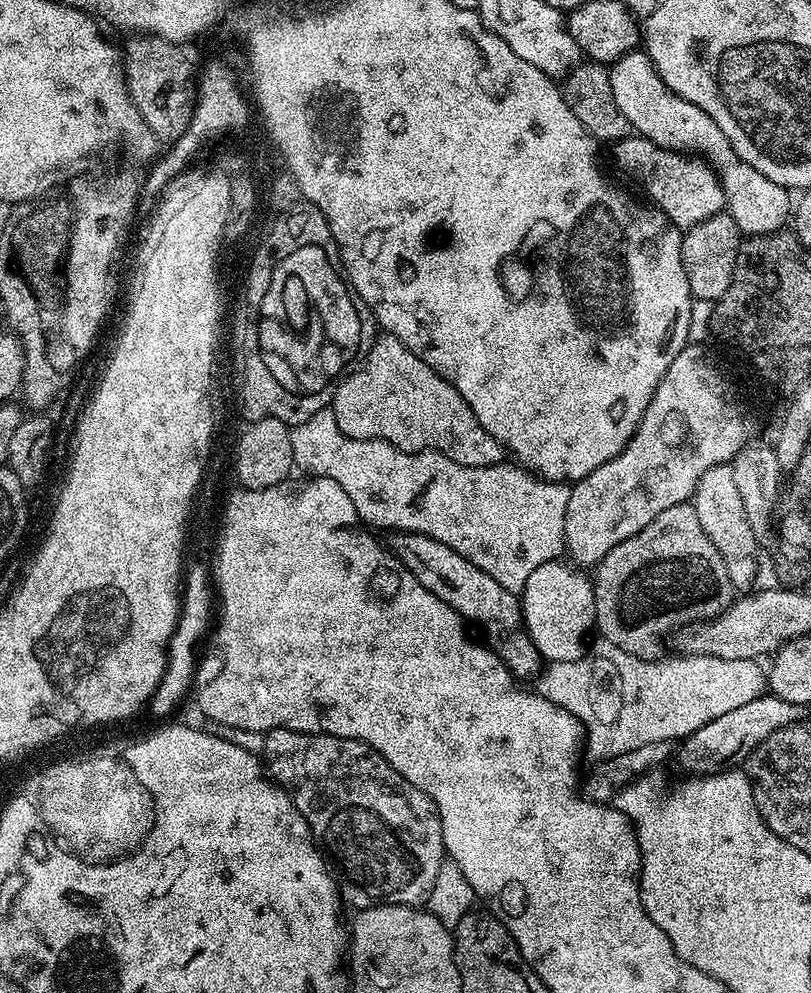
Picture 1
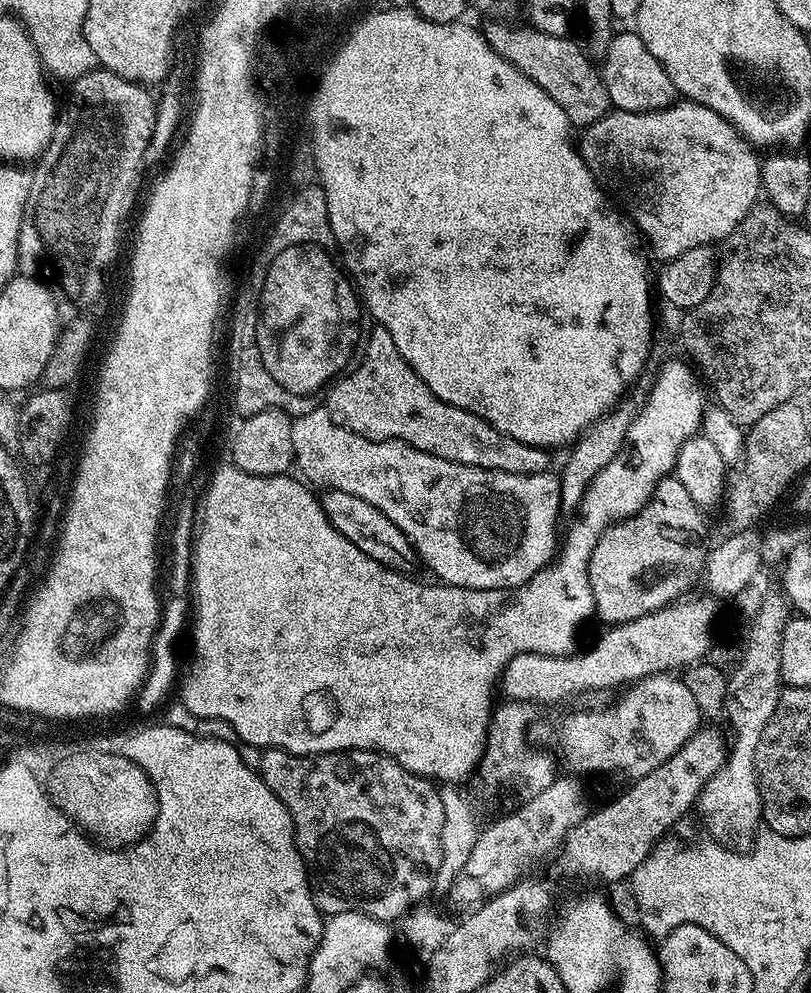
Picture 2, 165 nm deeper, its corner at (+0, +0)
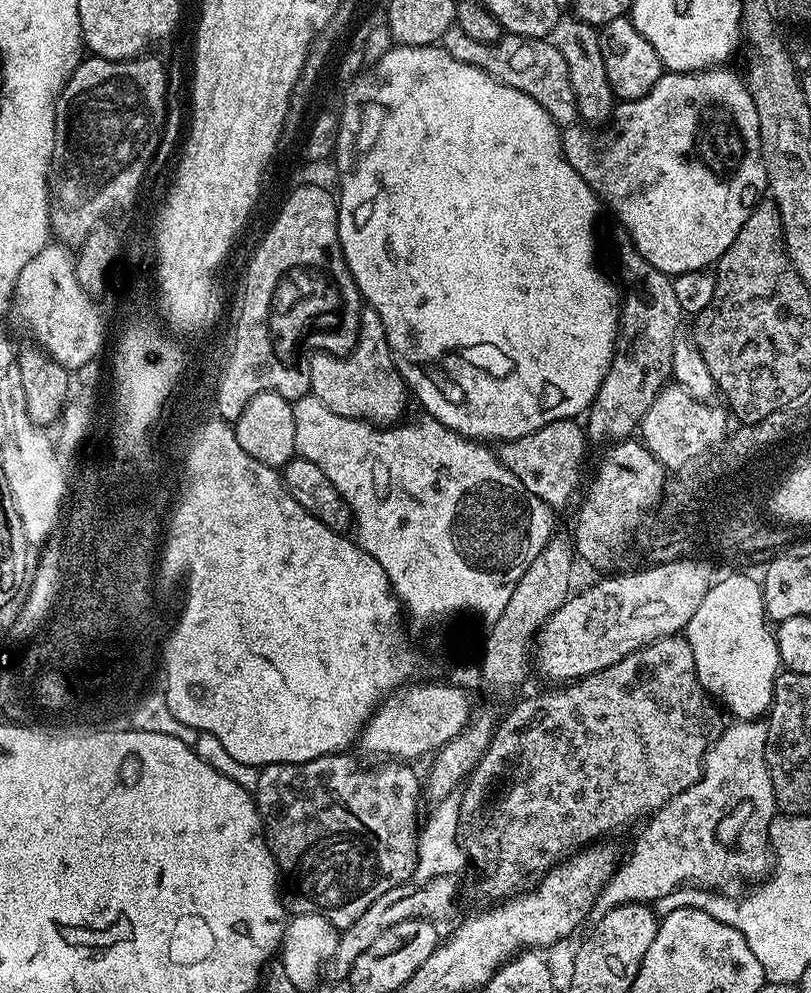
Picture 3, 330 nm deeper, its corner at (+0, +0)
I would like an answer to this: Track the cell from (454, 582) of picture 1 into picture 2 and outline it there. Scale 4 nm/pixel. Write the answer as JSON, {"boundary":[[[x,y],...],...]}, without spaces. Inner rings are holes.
{"boundary":[[[337,488],[321,491],[319,498],[322,510],[326,514],[326,518],[330,518],[334,530],[338,530],[338,534],[342,534],[342,538],[354,542],[354,546],[358,546],[358,550],[362,550],[362,554],[374,558],[374,562],[378,562],[382,566],[393,568],[396,572],[408,574],[413,571],[411,568],[418,564],[415,548],[406,538],[406,534],[402,534],[402,530],[398,526],[394,526],[394,522],[390,522],[390,518],[386,518],[386,514],[382,514],[382,510],[370,506],[370,502],[366,502],[362,498],[354,498],[354,494],[346,494],[346,490]]]}

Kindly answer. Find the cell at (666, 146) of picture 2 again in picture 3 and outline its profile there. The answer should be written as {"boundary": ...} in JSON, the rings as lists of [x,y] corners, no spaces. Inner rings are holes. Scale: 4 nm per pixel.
{"boundary":[[[713,66],[704,69],[703,72],[670,72],[665,71],[654,82],[654,86],[637,100],[626,100],[617,103],[614,115],[607,125],[608,137],[604,144],[599,144],[591,136],[589,129],[583,123],[577,122],[567,125],[563,129],[562,139],[564,141],[564,157],[578,170],[578,174],[587,184],[592,187],[597,197],[602,198],[605,205],[608,204],[616,211],[616,216],[620,219],[620,224],[625,228],[627,239],[638,250],[654,270],[662,270],[667,276],[677,276],[686,274],[690,270],[711,269],[716,261],[722,258],[722,254],[734,242],[734,234],[742,230],[742,222],[752,213],[761,199],[766,188],[766,177],[764,174],[764,162],[760,154],[760,131],[758,130],[758,110],[754,110],[754,98],[748,93],[748,85],[736,72],[731,72],[728,68]]]}

